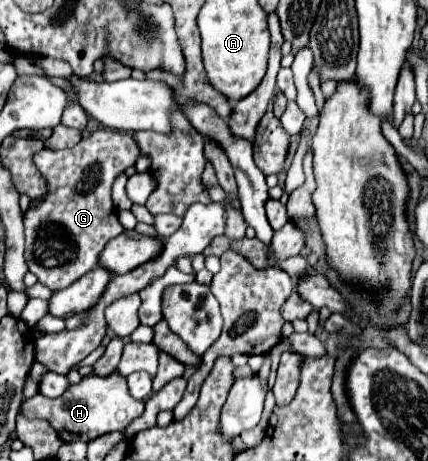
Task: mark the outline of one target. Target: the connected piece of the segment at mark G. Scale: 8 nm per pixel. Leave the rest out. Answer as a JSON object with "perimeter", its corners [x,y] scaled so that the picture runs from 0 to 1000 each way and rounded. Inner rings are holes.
{"perimeter":[[[231,280],[213,289],[203,302],[189,302],[171,323],[152,328],[100,323],[77,341],[91,371],[105,380],[114,397],[105,436],[72,440],[68,458],[58,462],[58,566],[68,575],[68,588],[86,597],[91,614],[114,623],[119,631],[133,631],[161,623],[171,610],[180,610],[217,579],[227,579],[231,549],[250,531],[250,523],[292,501],[273,475],[273,453],[259,436],[259,406],[297,362],[315,358],[325,336],[329,336],[325,319],[315,315],[301,289]]]}

